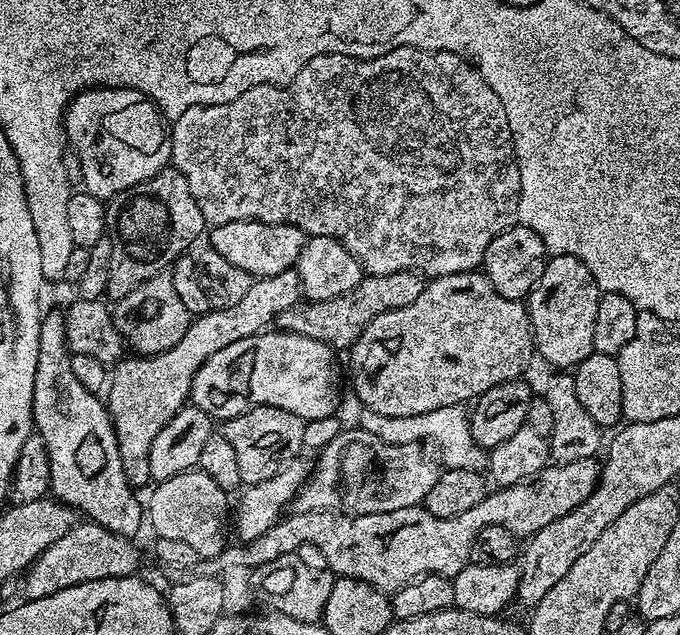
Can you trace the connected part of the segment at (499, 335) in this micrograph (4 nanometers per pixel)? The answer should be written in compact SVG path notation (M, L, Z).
M477 270L429 279L424 285L422 294L418 294L418 298L414 298L414 302L410 302L410 306L386 310L382 314L378 314L378 318L371 320L366 326L366 330L362 330L362 334L354 341L347 356L348 372L352 375L352 388L356 391L357 398L365 404L363 407L367 411L376 412L380 416L402 418L403 416L430 414L439 408L464 406L469 402L476 401L482 394L486 394L486 390L490 390L502 382L521 379L525 375L524 371L527 370L528 363L534 360L534 345L532 343L532 327L530 326L525 301L502 298L502 294L498 294L498 290L494 290L494 286L490 286L490 282L485 278L483 271Z

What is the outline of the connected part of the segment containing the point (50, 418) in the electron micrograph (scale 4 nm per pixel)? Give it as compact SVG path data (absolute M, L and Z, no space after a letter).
M57 310L43 317L40 321L40 333L38 334L38 370L34 370L34 392L32 398L32 422L34 425L35 435L42 438L42 442L45 444L45 448L48 451L49 456L49 491L51 495L63 502L66 505L70 505L76 509L81 515L84 515L89 521L94 521L100 527L127 539L135 539L136 534L139 532L142 522L144 523L146 518L146 512L142 500L138 500L139 496L132 485L128 482L126 474L124 473L124 467L122 466L122 454L118 450L118 442L116 441L116 435L112 429L112 420L108 416L108 409L105 401L101 399L97 393L86 390L78 378L74 378L74 370L70 367L73 353L68 351L68 343L66 342L66 330L64 329L64 313Z

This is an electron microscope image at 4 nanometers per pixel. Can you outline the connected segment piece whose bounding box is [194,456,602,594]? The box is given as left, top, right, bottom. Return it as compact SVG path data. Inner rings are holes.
M596 456L582 458L578 462L566 462L559 466L549 466L543 468L537 476L523 484L515 484L509 488L497 487L496 492L489 491L478 502L478 506L473 506L466 510L466 514L458 514L454 518L438 518L430 514L423 506L407 508L406 510L389 510L386 514L362 514L361 516L347 516L341 512L323 512L315 508L309 512L292 512L279 520L262 538L254 538L254 542L249 544L241 543L240 548L225 547L224 551L217 556L210 556L201 559L195 569L195 575L223 577L223 572L232 572L235 568L261 568L266 562L283 560L291 557L299 550L303 544L309 544L316 548L316 552L321 556L323 563L337 577L349 576L352 579L360 579L374 588L379 588L385 594L393 594L407 584L417 581L421 577L431 574L445 577L457 576L470 562L470 546L474 546L474 537L478 535L478 530L483 530L486 526L506 526L517 538L527 538L542 526L550 526L550 522L558 522L570 510L582 506L600 481L600 470L602 464Z

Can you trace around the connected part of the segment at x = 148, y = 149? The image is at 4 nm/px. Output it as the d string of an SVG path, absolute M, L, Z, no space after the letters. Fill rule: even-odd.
M89 88L86 92L79 92L65 111L64 135L82 166L83 191L105 202L161 172L172 154L170 132L160 109L137 88Z

